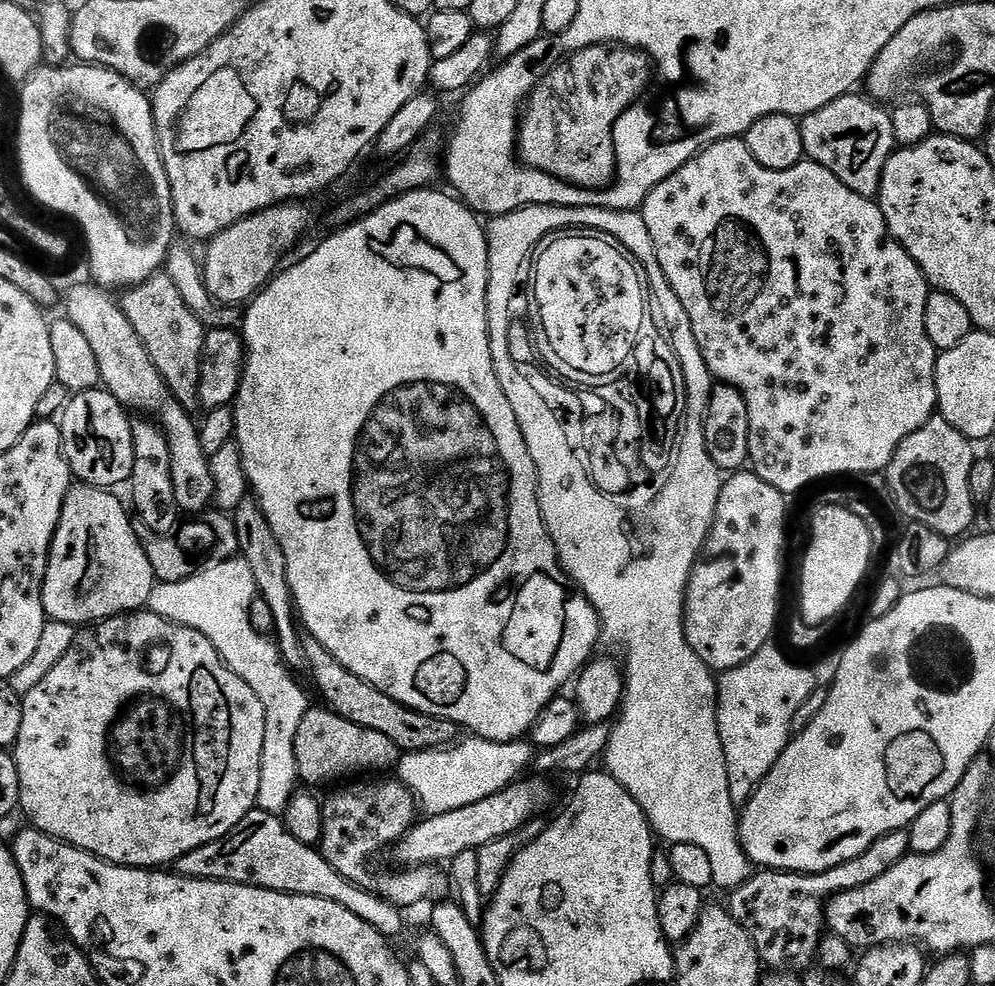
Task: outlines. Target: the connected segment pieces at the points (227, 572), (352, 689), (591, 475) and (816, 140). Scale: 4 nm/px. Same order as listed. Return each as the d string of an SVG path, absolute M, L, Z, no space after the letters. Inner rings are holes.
M239 558L209 565L201 572L200 569L193 571L192 576L182 582L157 583L146 608L164 620L173 620L210 638L228 669L238 674L238 678L242 678L242 682L258 694L258 702L262 702L262 710L266 714L266 738L262 742L262 770L258 774L256 808L280 816L298 788L294 738L298 735L302 718L306 718L310 701L303 686L292 677L295 675L284 663L275 639L268 637L267 640L252 625L252 603L257 603L258 593L250 566Z
M305 635L302 639L302 650L304 651L304 663L306 672L312 675L316 688L325 699L325 705L338 713L348 722L354 722L360 728L377 730L394 742L394 746L400 748L401 753L410 752L435 752L438 748L447 748L457 743L458 726L449 720L439 720L436 716L416 712L412 708L402 706L402 702L394 702L382 690L370 686L358 674L350 674L326 646L322 646L313 636Z
M534 204L530 208L519 208L513 212L507 212L505 216L494 216L487 221L486 231L488 233L488 293L486 294L486 302L488 303L488 337L490 338L490 350L492 351L492 361L494 362L494 370L498 374L498 382L502 386L502 390L506 394L506 398L510 402L510 406L514 406L514 414L518 418L518 426L522 430L524 435L524 441L526 442L526 450L530 450L530 458L534 462L536 467L536 474L534 477L534 491L536 494L536 501L540 507L540 513L544 519L544 525L548 531L548 536L552 540L552 545L556 547L556 557L560 559L560 566L564 569L565 574L568 575L569 580L572 581L573 585L579 591L583 592L584 597L590 601L592 608L598 614L602 625L602 636L606 641L609 640L612 644L617 644L618 647L624 648L624 660L622 659L622 677L624 680L624 694L620 710L618 715L615 717L614 723L611 725L610 731L608 733L608 749L604 752L602 757L603 767L606 769L608 775L613 776L619 784L621 784L626 791L630 794L630 798L634 798L634 802L638 802L638 806L642 806L642 810L646 814L648 819L648 825L652 827L653 833L657 837L660 836L664 840L668 840L669 845L673 844L689 844L690 846L698 846L701 850L706 850L707 857L710 858L710 866L714 866L714 878L712 879L713 885L718 889L725 888L725 890L731 890L742 886L750 879L754 874L754 865L748 856L744 852L744 847L740 844L740 826L738 823L738 808L737 805L733 804L730 798L730 786L728 785L728 779L726 778L726 758L724 757L724 751L722 750L722 742L720 741L720 735L718 734L718 722L716 721L716 686L718 683L717 677L714 675L713 669L706 666L706 662L702 662L702 658L698 658L698 654L694 654L694 650L690 650L690 642L686 642L686 634L684 633L684 592L688 589L688 579L692 573L692 567L696 564L696 557L700 555L700 549L704 547L706 538L708 537L708 532L712 528L712 523L716 517L716 507L718 506L718 494L722 490L722 486L725 482L725 477L722 475L720 468L714 466L712 461L712 455L708 452L708 443L706 442L706 434L703 432L704 419L708 413L708 407L710 406L710 394L712 393L713 378L710 374L710 370L706 366L706 362L702 358L702 350L698 350L698 342L694 338L694 330L690 326L690 318L686 314L686 310L682 306L682 302L678 302L678 298L674 294L674 290L666 282L666 278L662 274L662 270L658 266L658 258L654 254L654 242L650 242L650 230L646 230L646 222L644 221L643 215L639 211L635 212L611 212L610 210L602 210L601 208L553 208L551 204ZM531 248L536 248L532 252L532 257L528 257L528 251ZM530 263L536 267L536 270L526 270L526 274L534 274L534 276L525 275L522 279L522 266ZM604 284L625 284L626 286L634 286L637 290L644 290L648 288L648 292L652 295L652 304L650 300L650 312L647 307L642 310L640 314L640 326L638 326L638 332L628 348L628 352L624 352L624 336L626 336L626 328L620 328L620 334L618 334L618 346L620 346L620 360L614 360L614 368L606 374L600 374L596 376L596 320L600 320L600 296L604 296ZM517 287L521 288L524 292L528 294L516 294ZM679 376L684 379L684 396L680 392L674 392L672 394L665 391L665 384L674 384L677 382ZM684 398L684 412L680 413L679 408L672 404L671 402L680 402ZM694 422L696 426L696 431L688 433L686 436L682 437L678 442L675 438L676 432L684 434L688 430L688 424Z
M849 94L838 98L826 106L822 106L822 110L814 110L809 116L803 117L799 121L800 133L807 159L811 163L821 164L826 170L830 170L830 174L834 174L843 184L850 186L850 190L854 190L854 194L876 198L880 195L882 170L897 147L894 126L887 107L881 106L867 95L856 95Z

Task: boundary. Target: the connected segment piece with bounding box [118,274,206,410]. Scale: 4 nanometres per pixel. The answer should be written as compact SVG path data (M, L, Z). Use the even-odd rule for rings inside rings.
M167 274L154 275L146 282L127 289L121 296L124 297L119 297L120 309L126 314L130 326L134 326L134 334L138 334L144 352L150 358L150 362L154 362L154 370L158 370L158 374L166 382L166 386L172 391L172 396L178 403L189 410L195 409L200 399L198 382L206 335L204 324L198 322L194 314L190 314L186 302L182 302L182 294L178 294L178 286L174 286L174 282Z

